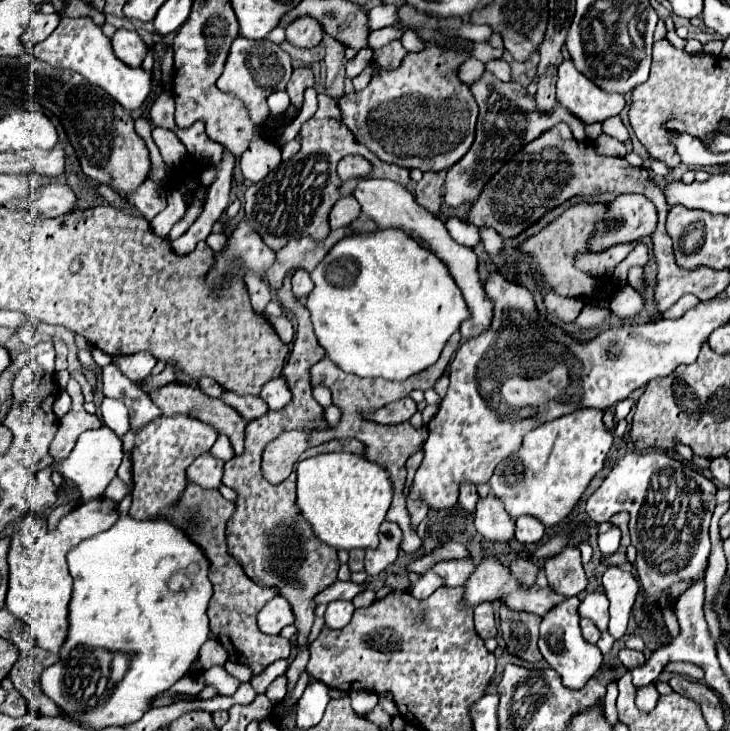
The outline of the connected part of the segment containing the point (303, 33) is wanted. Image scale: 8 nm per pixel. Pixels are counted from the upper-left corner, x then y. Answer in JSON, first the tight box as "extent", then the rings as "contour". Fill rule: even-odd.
{"extent":[287,16,323,48],"contour":[[[311,16],[297,18],[287,26],[287,42],[297,48],[313,48],[321,42],[321,38],[323,38],[323,28]]]}

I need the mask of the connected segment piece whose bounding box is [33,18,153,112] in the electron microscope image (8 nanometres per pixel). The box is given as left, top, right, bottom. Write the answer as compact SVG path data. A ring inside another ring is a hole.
M61 18L53 34L41 44L37 44L33 54L51 66L79 72L91 84L103 88L113 100L117 100L129 112L137 110L151 94L153 74L145 72L143 68L129 68L127 64L117 60L113 56L111 40L101 32L101 28L91 18Z

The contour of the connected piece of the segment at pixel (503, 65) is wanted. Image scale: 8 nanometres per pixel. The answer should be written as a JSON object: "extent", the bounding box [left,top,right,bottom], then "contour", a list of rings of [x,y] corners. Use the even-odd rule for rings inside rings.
{"extent":[487,60,511,80],"contour":[[[493,60],[493,62],[489,62],[487,64],[487,68],[489,68],[489,72],[493,72],[499,80],[509,80],[511,78],[511,72],[509,72],[509,64],[505,62],[505,60]]]}

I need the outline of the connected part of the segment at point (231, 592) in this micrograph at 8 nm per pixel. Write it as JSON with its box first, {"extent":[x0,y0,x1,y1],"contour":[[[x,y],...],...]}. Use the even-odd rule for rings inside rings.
{"extent":[159,482,291,676],"contour":[[[187,482],[187,488],[183,490],[183,494],[179,496],[179,500],[171,506],[159,512],[159,518],[171,522],[173,526],[177,526],[179,530],[183,530],[193,544],[197,544],[203,552],[205,558],[209,560],[209,580],[213,584],[213,598],[209,600],[207,606],[207,616],[209,616],[209,628],[211,628],[211,638],[215,638],[217,642],[223,644],[223,648],[229,654],[229,660],[235,662],[235,652],[239,654],[239,662],[243,662],[245,666],[251,668],[253,676],[261,674],[269,664],[281,660],[281,658],[289,658],[291,654],[291,644],[287,638],[283,636],[265,636],[259,628],[257,628],[257,612],[261,606],[265,606],[277,592],[273,592],[273,588],[261,588],[257,584],[253,584],[245,572],[241,572],[241,566],[237,564],[237,560],[233,560],[233,556],[227,554],[227,544],[225,544],[225,524],[229,520],[229,514],[233,514],[233,502],[227,502],[217,490],[205,490],[201,486],[197,486],[195,482]]]}

